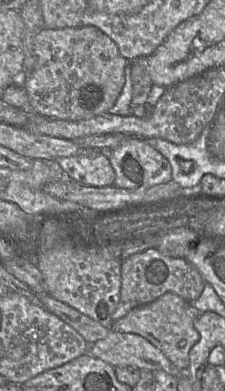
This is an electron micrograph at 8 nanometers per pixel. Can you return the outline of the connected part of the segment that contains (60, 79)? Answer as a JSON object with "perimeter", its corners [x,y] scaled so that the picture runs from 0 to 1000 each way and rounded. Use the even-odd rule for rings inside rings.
{"perimeter":[[[436,69],[191,72],[147,100],[147,130],[156,171],[84,207],[124,240],[142,284],[169,294],[351,309],[480,286],[511,266],[556,210],[569,153]]]}

